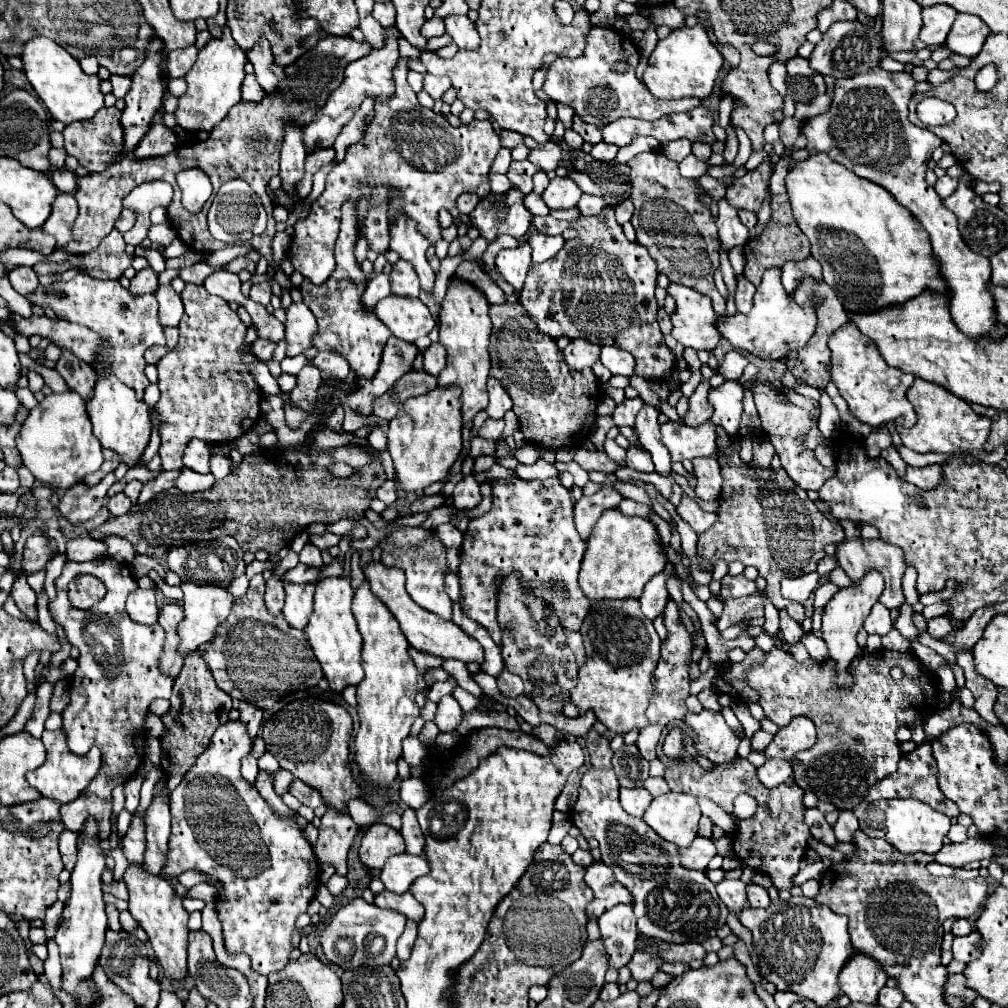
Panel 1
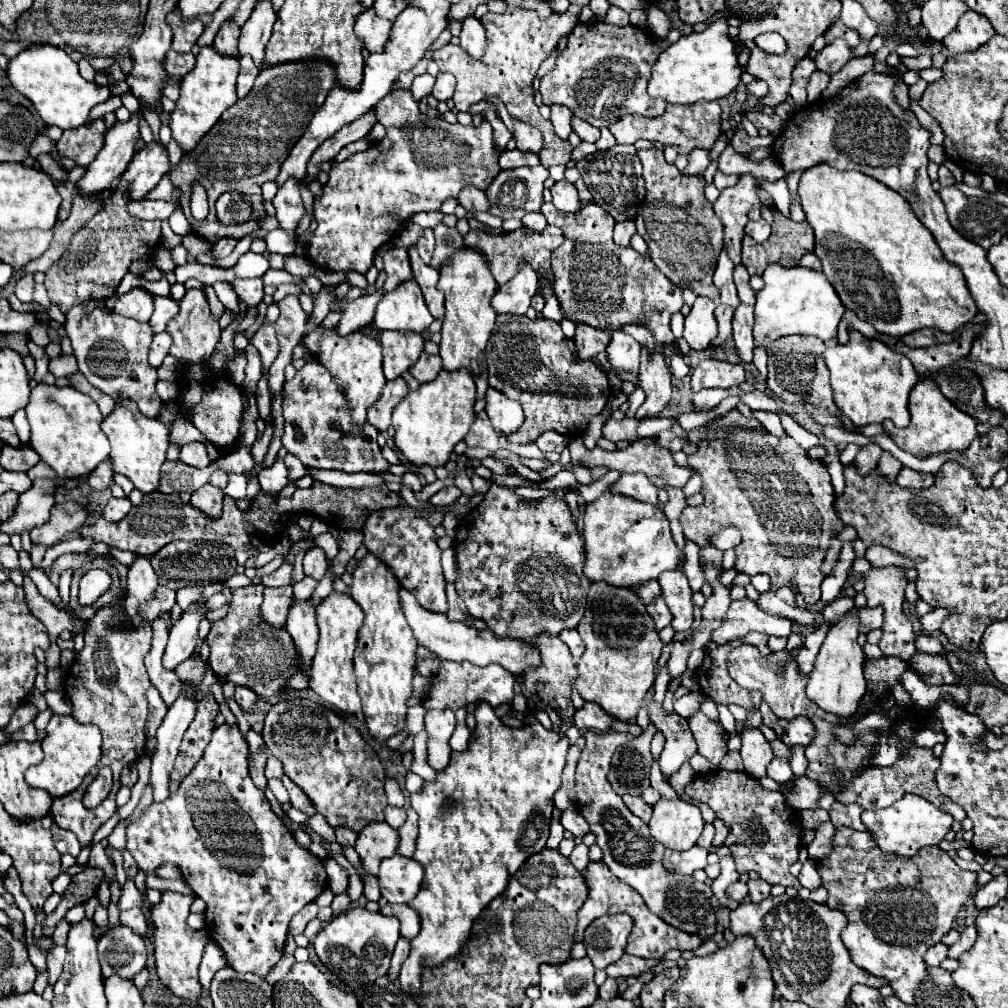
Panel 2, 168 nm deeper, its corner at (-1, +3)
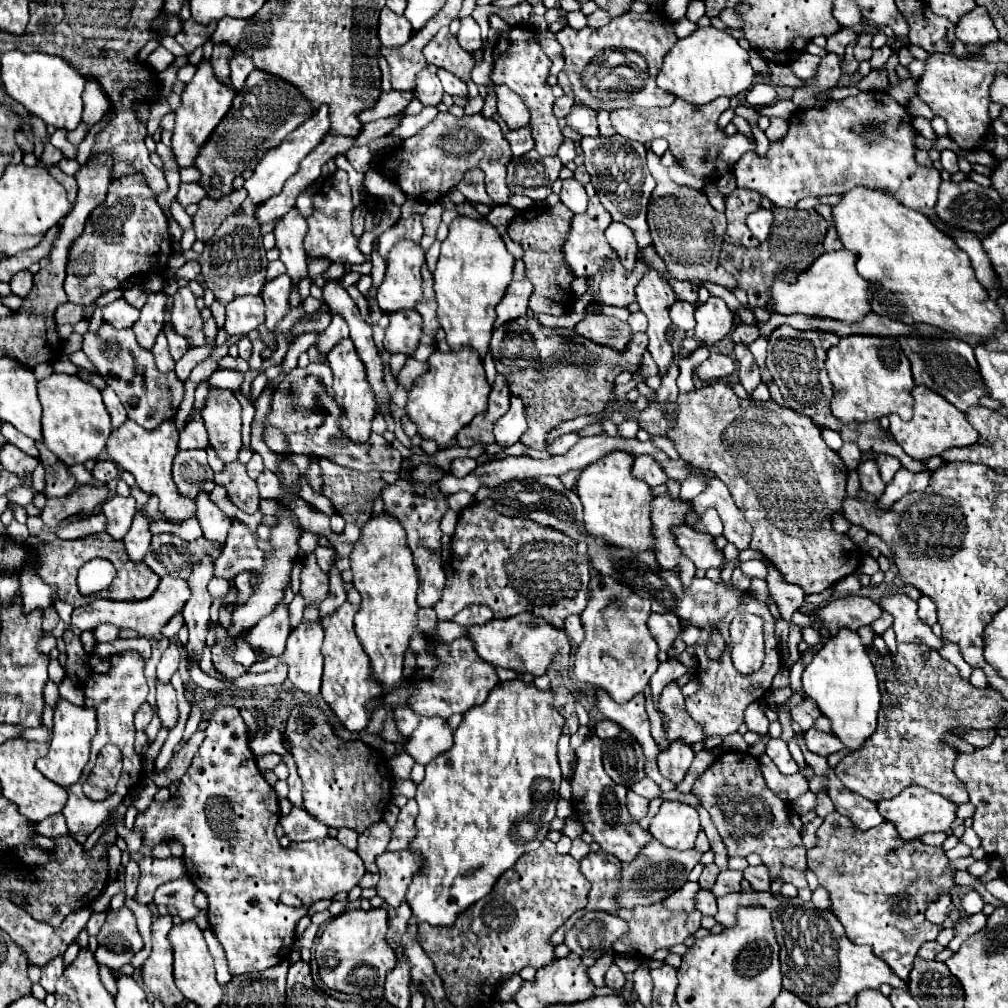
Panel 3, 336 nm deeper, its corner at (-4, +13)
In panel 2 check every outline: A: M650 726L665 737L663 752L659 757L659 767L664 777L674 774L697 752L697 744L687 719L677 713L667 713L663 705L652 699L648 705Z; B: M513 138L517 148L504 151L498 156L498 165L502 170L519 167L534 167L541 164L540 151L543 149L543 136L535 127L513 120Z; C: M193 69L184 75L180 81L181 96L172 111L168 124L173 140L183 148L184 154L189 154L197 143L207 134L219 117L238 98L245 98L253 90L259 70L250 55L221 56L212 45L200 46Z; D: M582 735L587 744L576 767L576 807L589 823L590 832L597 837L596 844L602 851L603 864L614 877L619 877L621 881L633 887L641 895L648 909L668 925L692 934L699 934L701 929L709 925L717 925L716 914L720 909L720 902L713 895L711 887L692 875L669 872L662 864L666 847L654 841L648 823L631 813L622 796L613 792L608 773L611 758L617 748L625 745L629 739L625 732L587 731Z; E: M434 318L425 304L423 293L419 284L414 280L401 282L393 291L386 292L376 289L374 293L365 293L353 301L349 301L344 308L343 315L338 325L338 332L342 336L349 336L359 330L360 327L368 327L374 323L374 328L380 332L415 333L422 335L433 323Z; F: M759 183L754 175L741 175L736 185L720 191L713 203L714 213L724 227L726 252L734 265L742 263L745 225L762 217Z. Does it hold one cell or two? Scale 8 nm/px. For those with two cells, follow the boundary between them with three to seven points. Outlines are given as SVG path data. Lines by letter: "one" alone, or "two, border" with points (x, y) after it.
A: one
B: two, border (515, 148), (521, 151), (535, 152), (539, 156)
C: two, border (240, 56), (239, 70), (235, 81), (238, 97)
D: one
E: two, border (385, 291), (373, 310), (372, 321)
F: one

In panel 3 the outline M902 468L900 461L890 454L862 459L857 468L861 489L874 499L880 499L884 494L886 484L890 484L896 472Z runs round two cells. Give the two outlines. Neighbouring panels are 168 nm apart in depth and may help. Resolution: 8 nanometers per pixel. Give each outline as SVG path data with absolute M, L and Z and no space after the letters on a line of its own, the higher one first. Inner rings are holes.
M881 454L874 457L878 464L878 472L884 484L890 484L896 472L902 468L900 461L890 454Z
M866 457L862 459L857 468L861 489L864 489L868 495L872 495L874 499L880 499L884 494L886 484L883 483L880 473L878 472L878 464L874 457Z

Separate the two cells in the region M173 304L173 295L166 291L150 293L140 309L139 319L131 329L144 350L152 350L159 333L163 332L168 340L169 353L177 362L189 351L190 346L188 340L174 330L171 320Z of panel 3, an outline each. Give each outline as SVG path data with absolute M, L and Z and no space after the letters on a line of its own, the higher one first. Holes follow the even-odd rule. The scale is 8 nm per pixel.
M166 291L150 293L144 307L140 309L139 319L132 324L136 341L144 350L152 350L159 333L165 326Z
M165 294L167 304L165 306L165 326L163 333L166 335L169 344L169 353L174 361L179 361L183 355L189 351L188 340L179 335L172 325L171 311L173 309L174 299L172 294Z

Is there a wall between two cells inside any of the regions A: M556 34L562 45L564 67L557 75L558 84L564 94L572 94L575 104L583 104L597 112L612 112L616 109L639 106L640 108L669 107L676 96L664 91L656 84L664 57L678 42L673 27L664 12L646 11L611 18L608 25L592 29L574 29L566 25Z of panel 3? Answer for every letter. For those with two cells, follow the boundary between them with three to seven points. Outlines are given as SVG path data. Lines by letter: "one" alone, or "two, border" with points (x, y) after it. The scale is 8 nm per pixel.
A: one

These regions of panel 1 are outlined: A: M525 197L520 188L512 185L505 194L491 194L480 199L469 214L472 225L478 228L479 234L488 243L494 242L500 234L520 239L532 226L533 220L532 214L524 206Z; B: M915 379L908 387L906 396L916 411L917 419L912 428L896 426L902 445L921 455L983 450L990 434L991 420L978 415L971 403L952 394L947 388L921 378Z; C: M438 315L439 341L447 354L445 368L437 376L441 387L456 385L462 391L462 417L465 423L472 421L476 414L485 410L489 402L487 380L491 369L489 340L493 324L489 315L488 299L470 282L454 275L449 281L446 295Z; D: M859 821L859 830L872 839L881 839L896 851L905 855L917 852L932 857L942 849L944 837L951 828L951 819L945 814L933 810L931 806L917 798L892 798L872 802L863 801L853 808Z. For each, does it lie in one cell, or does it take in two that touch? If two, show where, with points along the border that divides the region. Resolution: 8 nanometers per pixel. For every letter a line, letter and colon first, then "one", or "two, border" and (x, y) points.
A: one
B: one
C: one
D: one

